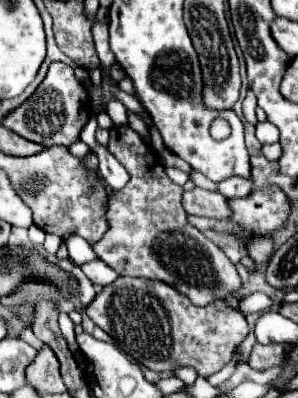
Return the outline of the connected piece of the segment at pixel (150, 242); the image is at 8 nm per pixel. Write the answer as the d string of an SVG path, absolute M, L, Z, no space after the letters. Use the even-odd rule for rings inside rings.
M112 127L110 129L108 151L128 169L130 181L122 191L112 193L108 197L110 229L104 233L104 237L96 245L92 245L96 257L102 259L104 263L108 263L112 269L116 269L120 275L146 277L146 279L158 279L158 281L170 283L180 293L190 297L190 301L194 305L208 305L216 299L226 297L226 293L236 293L240 287L240 277L236 273L236 267L208 237L204 237L196 227L192 227L188 223L186 211L182 209L184 191L182 191L182 187L178 187L176 183L172 183L166 177L160 157L130 127Z

